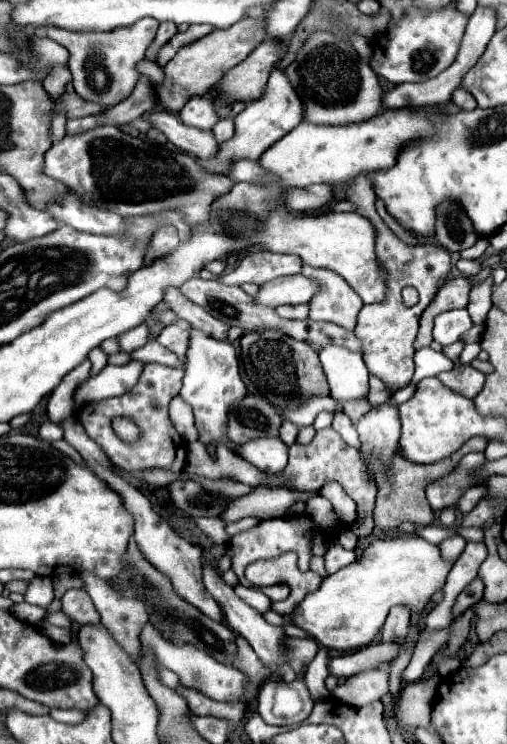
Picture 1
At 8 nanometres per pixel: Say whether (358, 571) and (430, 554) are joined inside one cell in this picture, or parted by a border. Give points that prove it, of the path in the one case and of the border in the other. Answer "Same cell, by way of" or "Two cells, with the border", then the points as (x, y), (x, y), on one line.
Same cell, by way of (394, 568)

